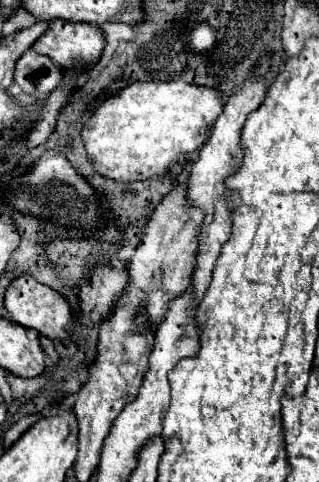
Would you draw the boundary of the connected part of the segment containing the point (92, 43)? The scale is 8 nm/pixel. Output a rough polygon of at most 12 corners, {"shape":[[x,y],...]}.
{"shape":[[55,19],[33,49],[59,67],[95,65],[99,25]]}

